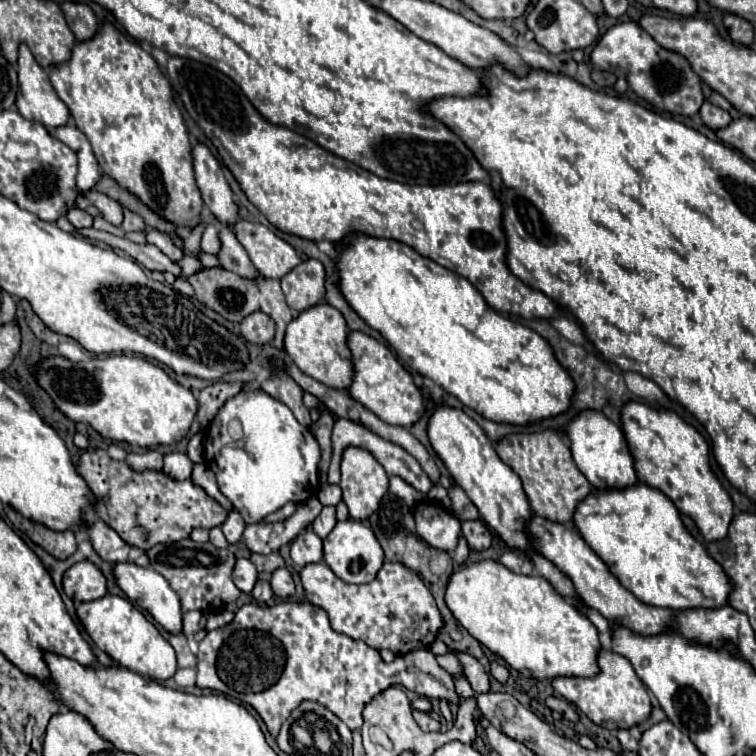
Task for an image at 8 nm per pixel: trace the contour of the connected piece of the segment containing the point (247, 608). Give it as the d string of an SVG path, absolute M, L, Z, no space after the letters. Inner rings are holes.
M256 602L244 604L230 624L208 632L200 642L198 652L196 686L218 690L228 698L250 704L272 736L278 734L282 722L302 700L324 704L350 730L360 728L364 724L364 708L392 684L402 684L426 698L460 702L450 674L438 666L436 656L430 650L396 656L394 662L386 664L374 648L334 632L328 614L310 602L280 602L272 608L258 606ZM262 634L276 638L286 656L280 658L278 648L266 642L256 642L252 648L254 636L260 640Z

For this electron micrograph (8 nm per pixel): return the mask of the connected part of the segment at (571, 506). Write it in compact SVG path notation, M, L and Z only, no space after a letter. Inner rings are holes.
M554 430L534 434L510 434L496 444L496 452L504 464L508 464L522 480L524 492L536 516L558 524L572 524L578 504L594 494L594 486L578 470L572 460L570 448Z

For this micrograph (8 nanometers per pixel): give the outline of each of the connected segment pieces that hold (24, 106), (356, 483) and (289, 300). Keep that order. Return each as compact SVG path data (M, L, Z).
M26 44L20 46L18 80L20 88L16 106L24 118L42 122L50 130L68 124L70 112L66 110L66 104L56 96L54 88L50 86L48 72L36 64Z
M348 446L342 454L340 488L350 518L366 520L388 490L388 474L368 450Z
M306 260L302 266L296 266L286 278L282 278L282 290L286 296L286 304L304 312L316 304L320 304L326 296L326 270L320 260Z

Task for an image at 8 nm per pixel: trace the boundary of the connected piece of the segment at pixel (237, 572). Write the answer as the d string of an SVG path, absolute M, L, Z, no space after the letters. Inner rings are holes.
M240 558L236 562L236 568L234 568L234 584L244 592L244 594L250 594L254 584L258 580L258 570L256 566L250 562L250 560L244 560Z

